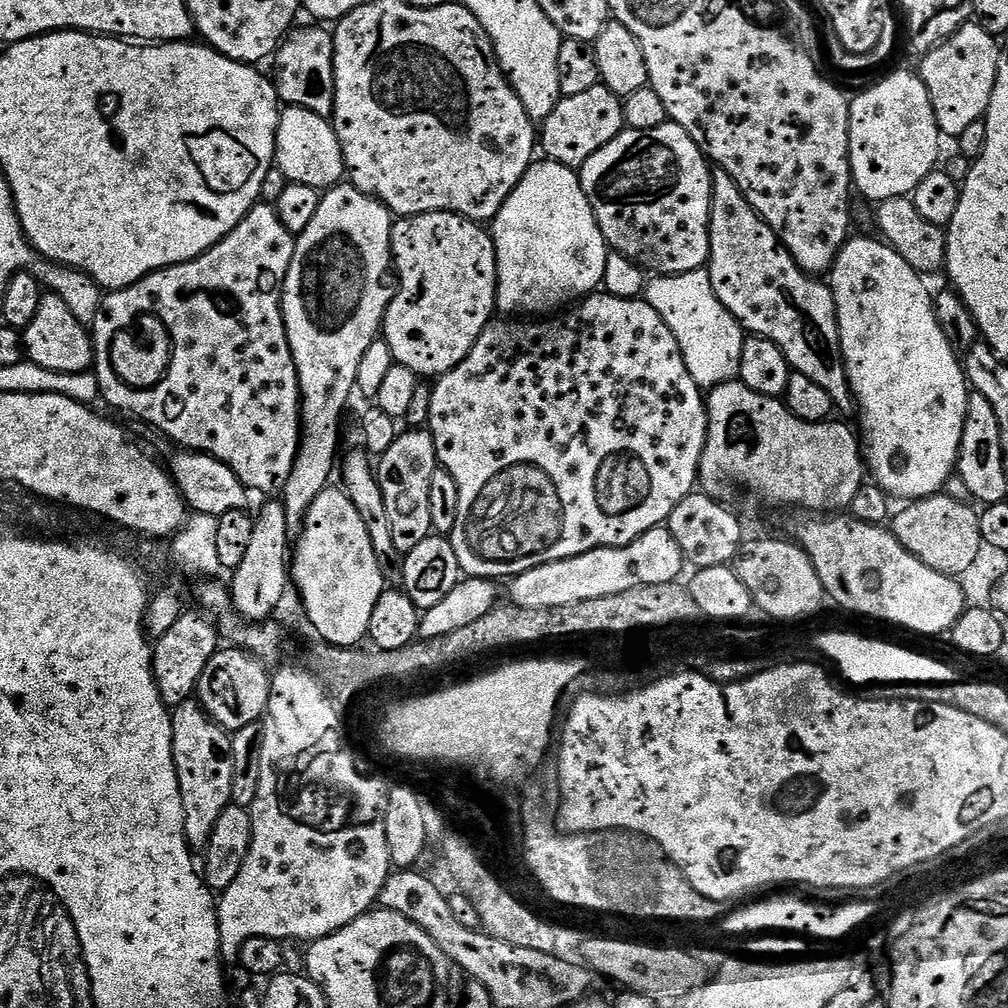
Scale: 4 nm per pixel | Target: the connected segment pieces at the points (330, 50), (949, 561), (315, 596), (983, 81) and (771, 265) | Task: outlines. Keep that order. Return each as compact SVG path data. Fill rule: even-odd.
M297 27L281 43L274 53L276 93L280 95L281 105L289 108L310 110L325 118L331 117L334 110L334 42L333 33L327 27ZM297 31L297 32L296 32ZM296 32L296 33L295 33Z
M924 494L913 500L916 500L913 504L906 505L901 512L899 509L891 517L891 532L902 547L918 558L918 562L926 562L926 566L938 570L938 574L958 578L976 563L984 545L980 514L973 505L960 503L945 494Z
M329 486L318 494L318 498L314 498L314 506L310 506L304 519L304 528L294 544L290 580L300 592L303 615L314 624L326 642L342 648L356 648L365 643L374 605L386 591L386 581L378 566L378 554L374 554L374 542L370 542L370 530L366 530L366 522L362 522L358 506L350 502L343 487Z
M969 22L961 26L954 35L946 38L934 50L930 50L919 61L918 75L930 94L934 118L945 137L959 138L964 131L988 114L990 98L994 94L994 82L998 78L998 64L1001 45L996 44L997 37L984 29L979 22Z
M718 167L712 168L712 201L710 202L710 254L708 255L708 263L706 265L710 274L710 282L714 286L714 294L718 294L718 302L722 302L722 306L726 306L726 310L730 310L730 314L734 314L734 318L740 322L741 328L747 330L753 336L761 336L770 342L774 342L782 349L784 356L788 360L788 366L793 372L801 372L806 374L806 378L818 382L818 386L822 386L822 390L826 390L826 394L830 394L832 399L832 407L837 413L857 411L856 396L852 393L852 387L848 381L846 374L846 366L842 358L842 350L840 349L840 327L836 321L836 300L832 296L832 289L827 283L824 284L823 279L817 278L815 275L803 272L798 266L798 262L794 262L794 258L786 250L786 246L780 242L780 239L774 234L774 230L765 220L761 218L754 210L754 206L750 206L750 202L742 194L742 190L738 190L738 182L734 182L734 178L730 178L730 174L726 174L726 170Z

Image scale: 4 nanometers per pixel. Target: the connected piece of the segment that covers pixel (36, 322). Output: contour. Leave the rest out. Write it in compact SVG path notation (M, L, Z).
M45 291L38 302L38 311L30 326L22 329L24 354L38 366L45 367L49 374L78 375L93 367L96 350L92 346L92 333L76 321L76 315L58 298L56 292Z

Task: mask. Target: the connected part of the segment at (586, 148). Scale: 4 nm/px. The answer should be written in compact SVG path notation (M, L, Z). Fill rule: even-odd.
M598 83L582 94L561 98L552 113L543 120L538 140L547 159L556 160L568 168L579 169L595 152L602 150L606 142L623 132L625 127L621 97Z

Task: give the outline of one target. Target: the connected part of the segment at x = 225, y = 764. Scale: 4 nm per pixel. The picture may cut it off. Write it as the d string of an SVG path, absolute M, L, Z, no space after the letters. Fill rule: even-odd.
M199 699L182 702L172 713L172 753L178 774L178 786L182 794L184 811L184 837L193 850L203 850L214 834L214 825L222 818L222 810L232 803L234 762L232 738L227 728L214 723L200 707Z

